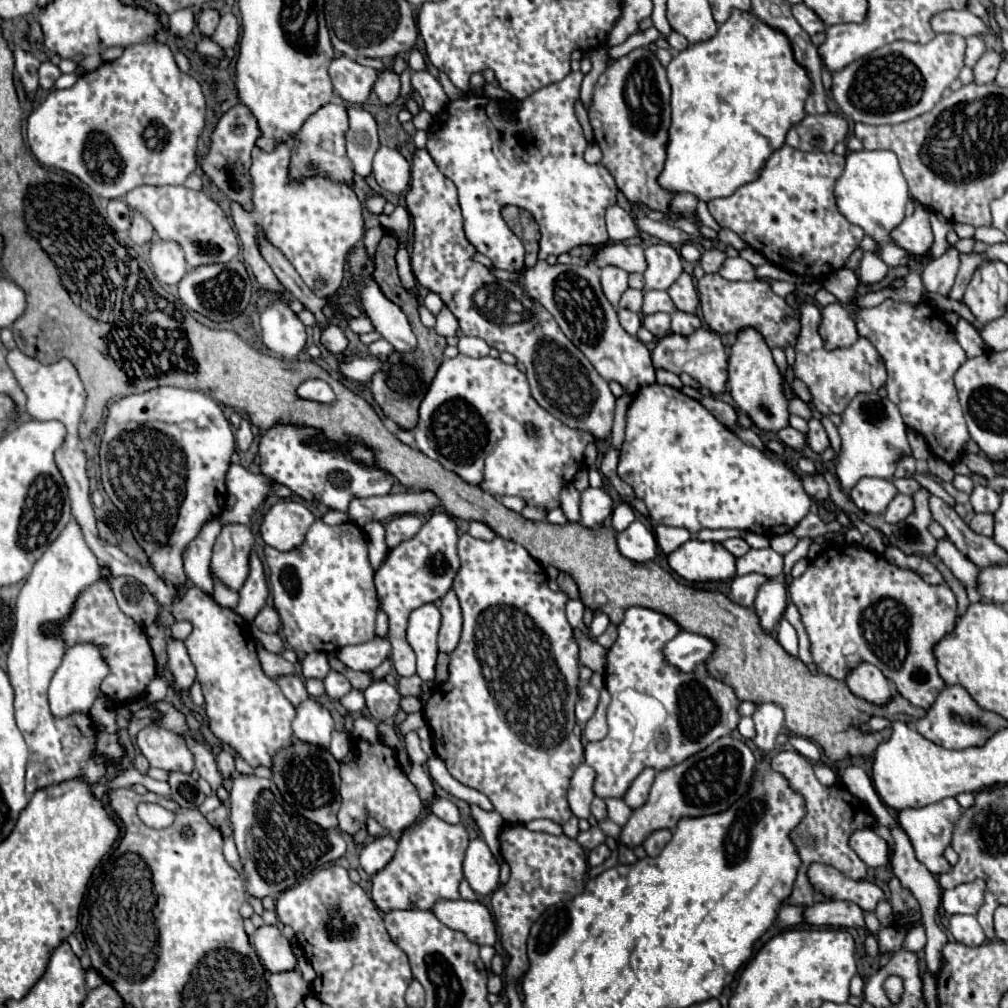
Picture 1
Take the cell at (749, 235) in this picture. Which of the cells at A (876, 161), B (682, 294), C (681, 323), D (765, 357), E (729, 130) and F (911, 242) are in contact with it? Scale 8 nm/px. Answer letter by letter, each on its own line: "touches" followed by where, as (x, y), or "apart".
A: touches (836, 204)
B: apart
C: apart
D: apart
E: touches (752, 180)
F: apart

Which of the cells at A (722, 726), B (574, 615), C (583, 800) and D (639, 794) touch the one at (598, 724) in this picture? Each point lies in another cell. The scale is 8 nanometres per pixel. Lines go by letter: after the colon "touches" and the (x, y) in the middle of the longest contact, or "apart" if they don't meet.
A: touches (606, 718)
B: apart
C: apart
D: apart

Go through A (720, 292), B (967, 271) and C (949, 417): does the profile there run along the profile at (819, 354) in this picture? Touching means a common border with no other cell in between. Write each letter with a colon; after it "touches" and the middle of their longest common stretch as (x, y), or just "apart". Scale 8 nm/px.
A: touches (799, 332)
B: apart
C: touches (871, 344)

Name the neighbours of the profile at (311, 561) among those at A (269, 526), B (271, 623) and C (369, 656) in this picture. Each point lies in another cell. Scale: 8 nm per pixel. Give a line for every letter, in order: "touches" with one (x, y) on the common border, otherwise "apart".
A: touches (298, 546)
B: touches (277, 614)
C: touches (355, 644)

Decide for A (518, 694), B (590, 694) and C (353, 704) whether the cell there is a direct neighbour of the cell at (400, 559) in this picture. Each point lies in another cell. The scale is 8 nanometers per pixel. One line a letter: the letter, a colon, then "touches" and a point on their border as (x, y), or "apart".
A: touches (459, 560)
B: apart
C: apart

